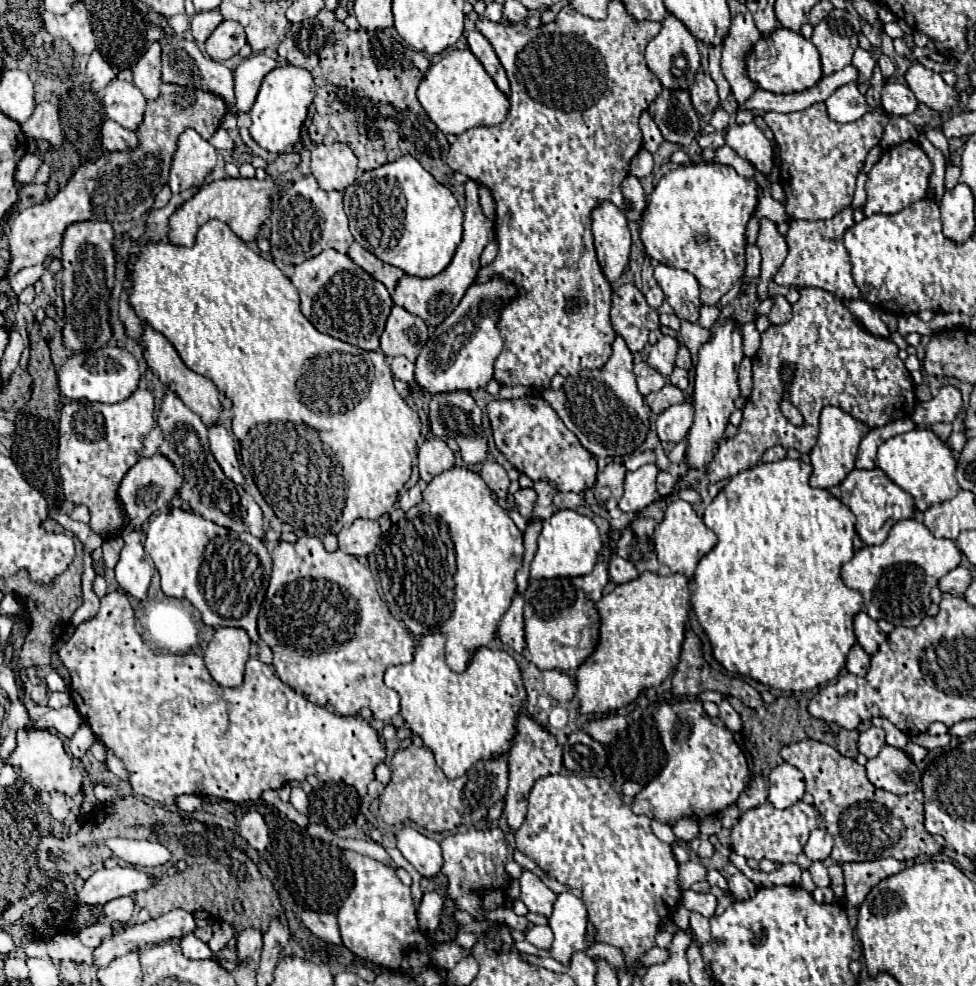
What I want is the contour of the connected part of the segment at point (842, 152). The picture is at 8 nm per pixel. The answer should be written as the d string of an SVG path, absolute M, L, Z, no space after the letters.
M824 102L792 114L766 112L764 122L774 132L780 146L780 184L786 192L786 212L792 220L828 220L852 204L856 176L864 158L884 134L886 114L864 114L856 122L838 124L828 118Z

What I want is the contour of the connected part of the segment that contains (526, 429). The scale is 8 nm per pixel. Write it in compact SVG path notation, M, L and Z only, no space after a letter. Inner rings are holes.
M528 394L516 400L490 400L488 420L496 448L506 460L532 482L546 480L560 492L584 492L596 482L596 458L564 426L560 416L540 394Z

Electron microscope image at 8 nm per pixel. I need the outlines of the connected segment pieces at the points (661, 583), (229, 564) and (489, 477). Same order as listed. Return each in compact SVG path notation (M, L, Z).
M644 572L636 580L618 584L610 594L602 596L596 604L600 612L600 642L596 652L576 670L576 698L582 714L612 712L630 704L642 690L658 686L680 662L680 650L684 642L688 612L690 612L690 580L680 574L652 574Z
M174 510L170 514L158 514L146 528L146 554L156 564L156 570L162 578L162 592L166 596L186 598L194 604L194 608L200 610L204 624L212 628L232 626L232 628L244 628L252 642L260 642L260 634L256 628L256 618L262 606L262 600L266 596L270 572L272 572L272 558L264 546L262 540L254 538L252 534L238 534L228 528L222 528L218 524L212 524L210 520L204 520L202 516L194 512Z
M486 462L482 466L482 472L480 476L484 478L484 482L488 484L488 488L502 500L508 498L508 486L510 486L510 478L506 474L506 470L500 466L500 464L494 464L494 462Z

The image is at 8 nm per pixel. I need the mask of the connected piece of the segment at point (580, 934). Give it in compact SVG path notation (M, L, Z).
M570 892L558 894L554 914L548 922L554 932L554 944L548 952L552 958L556 958L562 964L568 964L572 952L586 950L588 910L580 898L576 898Z

